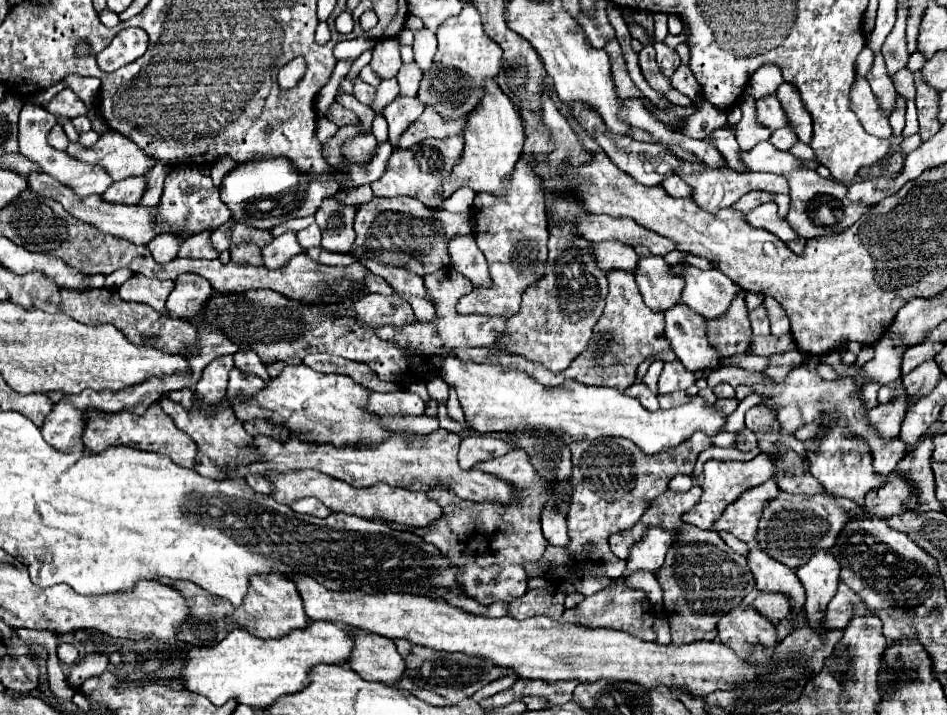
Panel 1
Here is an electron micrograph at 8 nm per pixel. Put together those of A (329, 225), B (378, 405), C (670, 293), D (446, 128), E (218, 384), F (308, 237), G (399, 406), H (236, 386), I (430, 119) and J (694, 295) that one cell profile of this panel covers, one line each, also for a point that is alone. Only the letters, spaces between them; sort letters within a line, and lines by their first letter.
A
B G
C
D I
E
F
H
J

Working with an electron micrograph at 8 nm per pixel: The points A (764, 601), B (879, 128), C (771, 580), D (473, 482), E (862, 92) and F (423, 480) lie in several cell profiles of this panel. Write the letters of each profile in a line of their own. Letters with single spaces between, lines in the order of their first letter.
A
B E
C
D F

